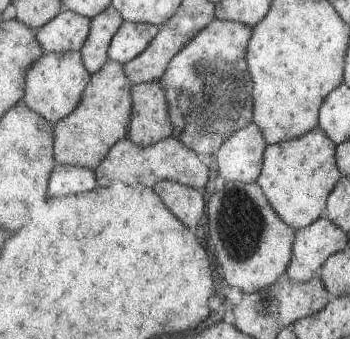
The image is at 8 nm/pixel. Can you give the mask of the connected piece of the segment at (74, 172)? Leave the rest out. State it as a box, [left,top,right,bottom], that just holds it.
[49,164,97,196]

